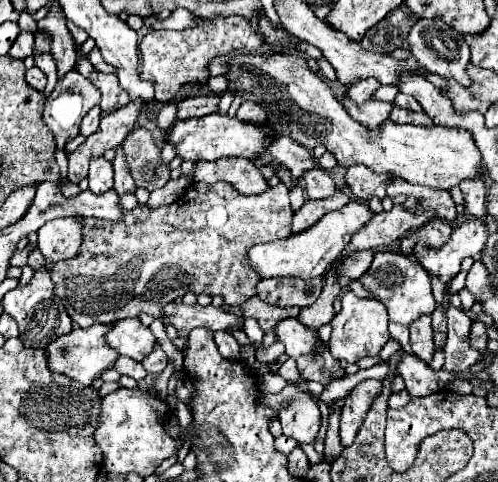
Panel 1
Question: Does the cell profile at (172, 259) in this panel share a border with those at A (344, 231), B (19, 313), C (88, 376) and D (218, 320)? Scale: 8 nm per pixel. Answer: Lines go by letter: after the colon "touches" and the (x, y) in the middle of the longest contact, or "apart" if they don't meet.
A: touches (258, 244)
B: touches (57, 299)
C: touches (93, 324)
D: touches (162, 306)

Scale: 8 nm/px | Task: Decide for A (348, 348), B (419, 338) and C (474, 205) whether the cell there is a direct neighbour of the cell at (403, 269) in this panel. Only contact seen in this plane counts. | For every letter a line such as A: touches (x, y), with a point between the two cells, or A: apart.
A: touches (385, 308)
B: touches (418, 318)
C: apart

